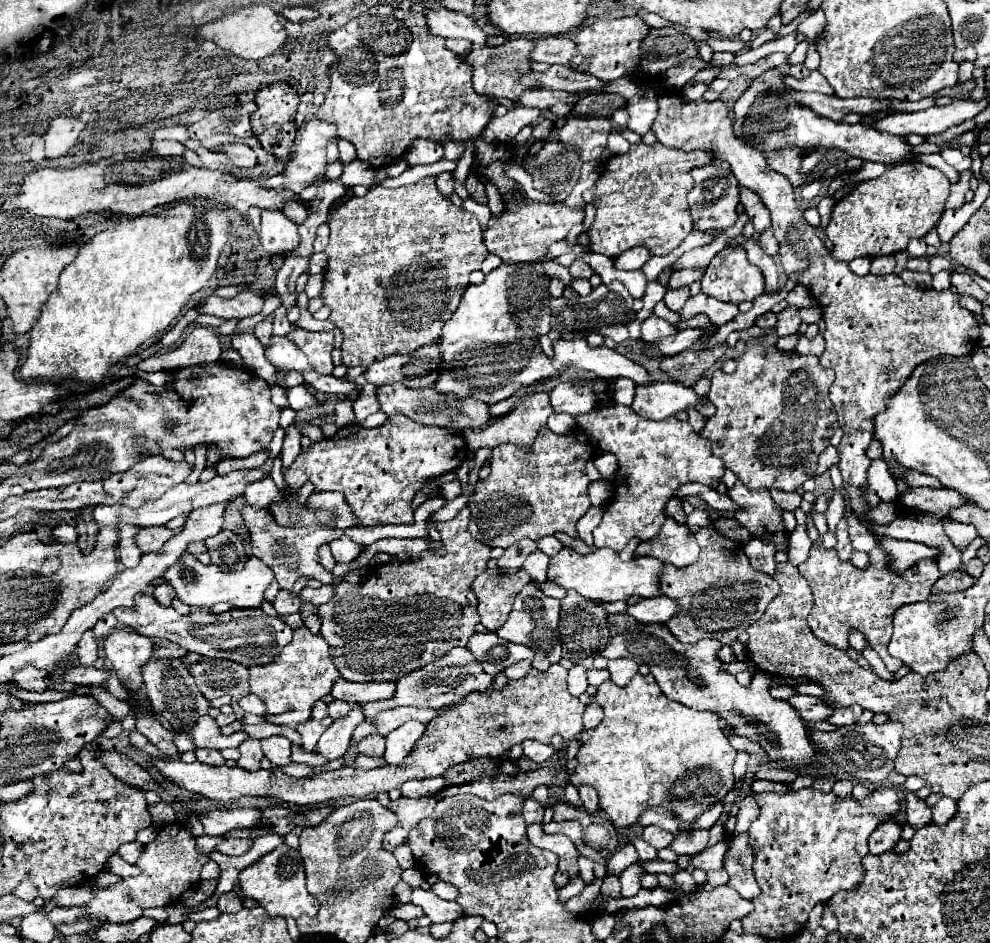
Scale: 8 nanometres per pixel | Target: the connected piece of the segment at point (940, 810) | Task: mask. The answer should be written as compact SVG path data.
M941 797L935 805L933 805L933 823L943 827L949 823L949 819L953 819L957 813L957 801L949 799L949 797Z

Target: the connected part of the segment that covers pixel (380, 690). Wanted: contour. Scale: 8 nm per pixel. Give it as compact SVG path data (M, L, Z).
M341 677L333 685L331 695L347 703L369 703L391 699L395 695L395 689L395 683L349 683Z

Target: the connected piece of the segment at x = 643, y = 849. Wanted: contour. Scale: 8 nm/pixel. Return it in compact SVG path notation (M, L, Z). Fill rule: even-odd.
M633 839L633 847L635 847L635 851L637 851L637 855L643 859L643 861L655 861L657 859L657 851L655 851L655 847L649 847L643 839Z

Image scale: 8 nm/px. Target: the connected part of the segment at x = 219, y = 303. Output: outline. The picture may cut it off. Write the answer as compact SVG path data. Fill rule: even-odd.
M241 291L231 299L221 299L217 295L209 295L197 303L197 311L205 315L215 315L221 319L245 319L261 313L263 299L255 291Z

